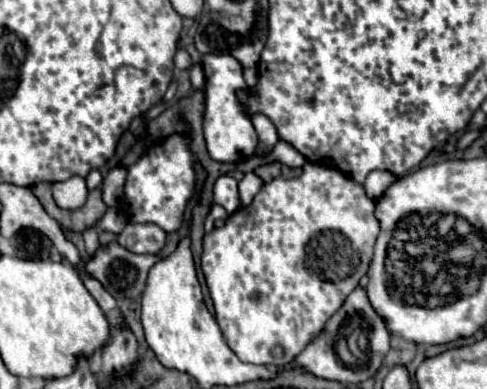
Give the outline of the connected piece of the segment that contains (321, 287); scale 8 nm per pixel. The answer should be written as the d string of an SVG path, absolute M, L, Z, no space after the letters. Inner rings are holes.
M307 161L299 177L277 177L265 183L249 209L239 207L227 217L223 227L203 237L201 271L215 305L215 319L229 349L241 361L267 365L283 365L287 359L299 355L307 339L323 331L323 323L327 323L339 309L339 303L343 303L367 273L377 235L379 221L375 217L375 201L365 195L363 185L333 167ZM275 347L283 347L285 355L275 357Z

